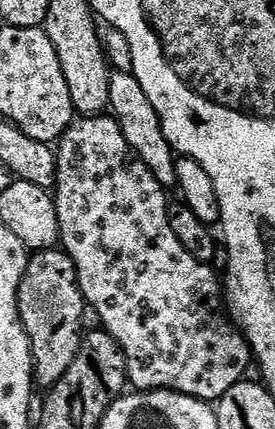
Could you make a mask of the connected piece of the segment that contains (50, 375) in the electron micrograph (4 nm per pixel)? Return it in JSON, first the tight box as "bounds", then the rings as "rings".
{"bounds":[17,250,85,384],"rings":[[[64,250],[30,254],[23,281],[17,287],[17,308],[33,350],[36,370],[40,378],[42,375],[46,379],[46,384],[58,383],[63,373],[71,369],[71,361],[75,361],[75,353],[79,353],[83,338],[81,318],[85,306],[85,296],[77,283],[77,270]]]}

